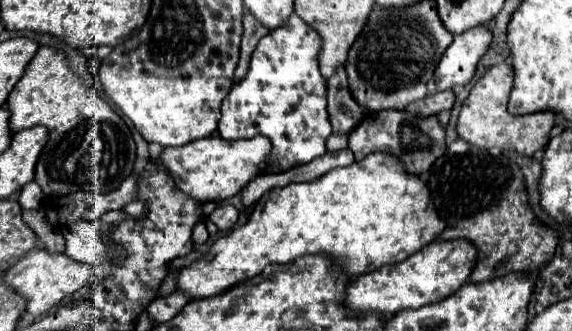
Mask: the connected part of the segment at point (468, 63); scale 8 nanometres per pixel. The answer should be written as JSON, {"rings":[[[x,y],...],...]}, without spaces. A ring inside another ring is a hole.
{"rings":[[[469,29],[457,35],[435,69],[437,91],[447,91],[455,87],[461,89],[463,85],[467,85],[489,43],[491,43],[489,29]]]}

